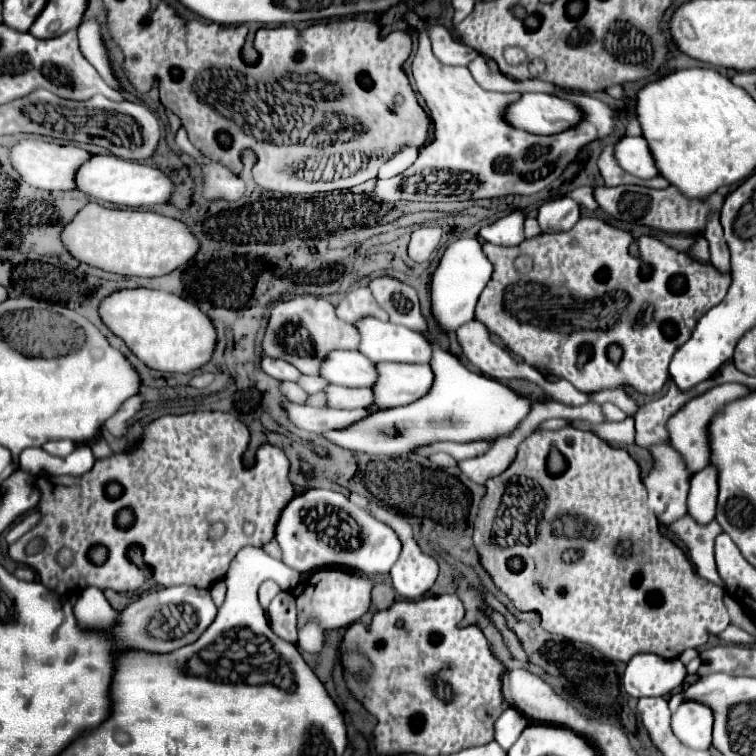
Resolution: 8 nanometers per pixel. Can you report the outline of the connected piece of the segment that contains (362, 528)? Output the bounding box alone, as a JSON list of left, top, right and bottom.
[275,488,401,576]

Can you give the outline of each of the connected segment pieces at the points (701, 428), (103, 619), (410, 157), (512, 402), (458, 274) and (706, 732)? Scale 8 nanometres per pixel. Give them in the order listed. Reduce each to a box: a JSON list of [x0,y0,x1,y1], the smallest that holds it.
[[667,384,751,472],[73,586,117,630],[379,148,417,178],[325,344,531,454],[431,238,493,330],[671,702,713,750]]

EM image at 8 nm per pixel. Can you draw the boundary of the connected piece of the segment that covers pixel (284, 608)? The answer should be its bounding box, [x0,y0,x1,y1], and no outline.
[269,592,297,644]

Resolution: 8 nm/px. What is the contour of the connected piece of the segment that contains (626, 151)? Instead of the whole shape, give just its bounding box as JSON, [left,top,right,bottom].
[615,136,659,178]

